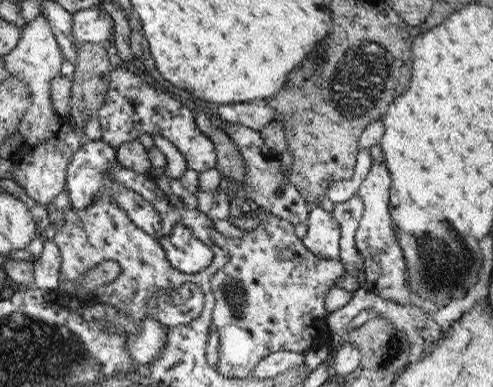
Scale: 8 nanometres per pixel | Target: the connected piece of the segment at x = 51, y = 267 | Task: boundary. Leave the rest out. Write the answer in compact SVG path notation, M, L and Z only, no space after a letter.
M53 240L45 241L43 254L34 261L33 287L45 292L59 290L61 254Z

